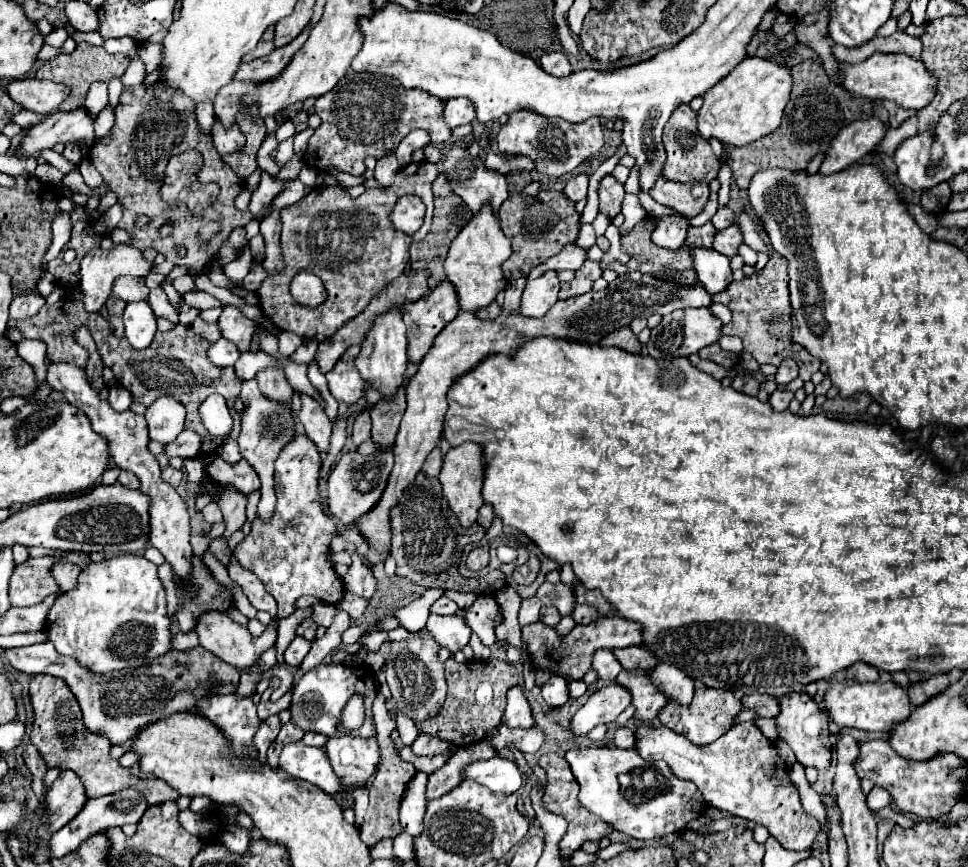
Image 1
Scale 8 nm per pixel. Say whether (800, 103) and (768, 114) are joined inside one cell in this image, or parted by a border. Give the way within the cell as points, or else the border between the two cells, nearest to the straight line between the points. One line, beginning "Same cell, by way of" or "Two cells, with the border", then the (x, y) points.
Two cells, with the border (744, 146), (759, 140), (759, 138), (763, 138), (763, 136), (767, 136), (767, 134), (771, 134), (780, 126), (792, 92), (790, 67)

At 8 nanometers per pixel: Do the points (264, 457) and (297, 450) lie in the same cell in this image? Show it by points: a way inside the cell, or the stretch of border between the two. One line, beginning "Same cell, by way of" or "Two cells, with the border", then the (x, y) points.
Two cells, with the border (258, 515), (266, 521), (269, 521), (271, 516), (273, 516), (276, 506), (274, 463), (280, 457), (280, 453), (300, 433)

